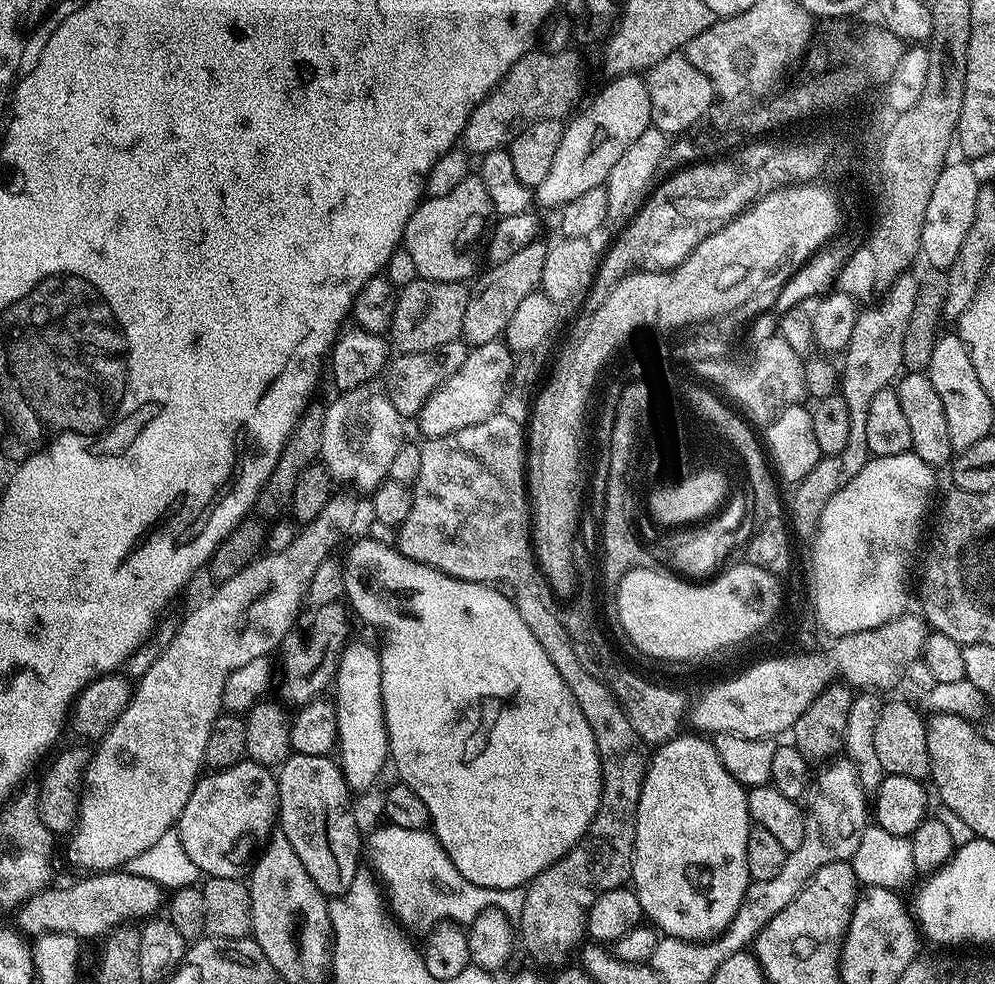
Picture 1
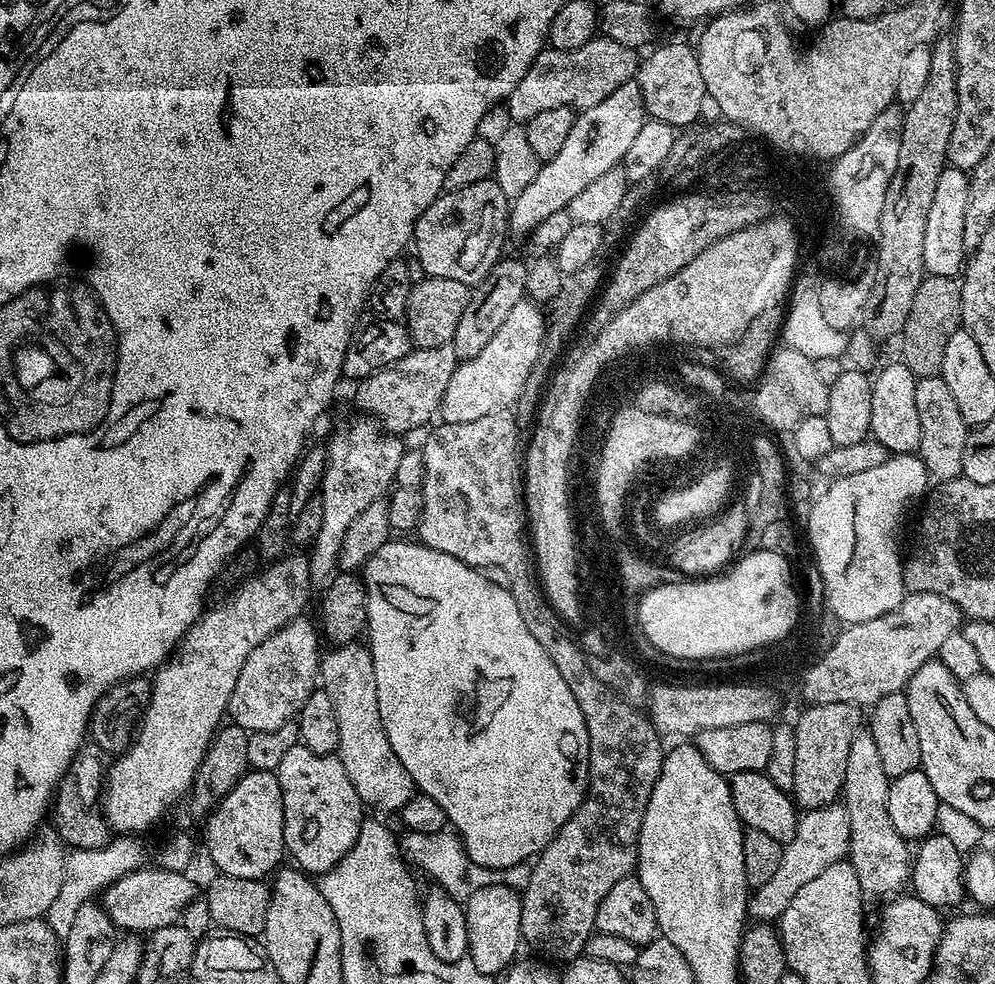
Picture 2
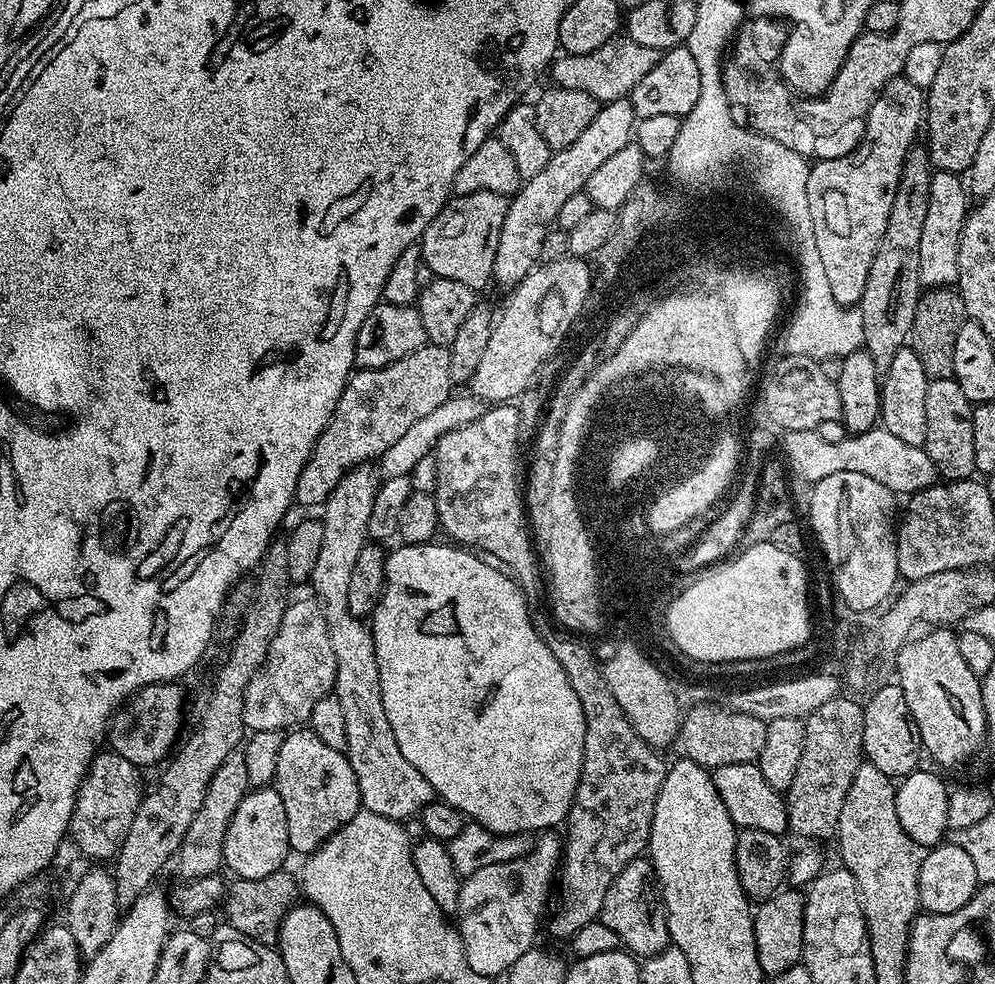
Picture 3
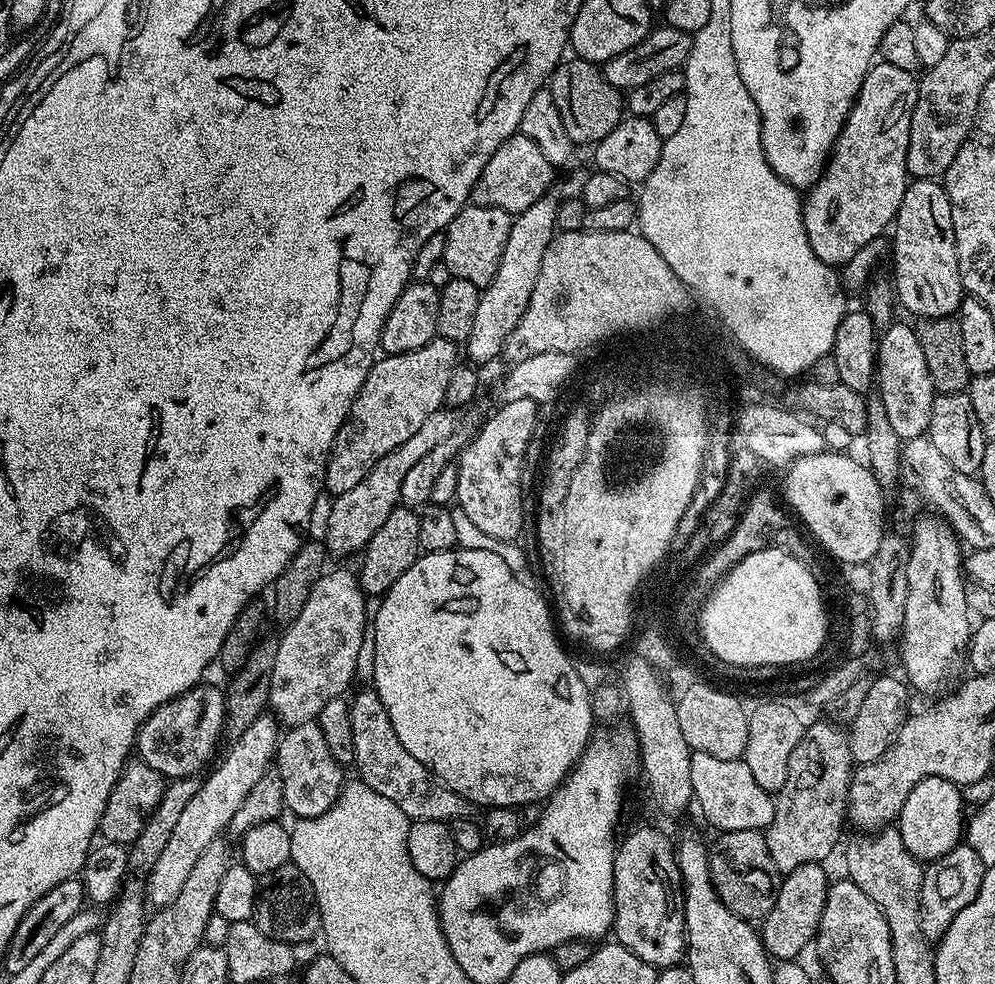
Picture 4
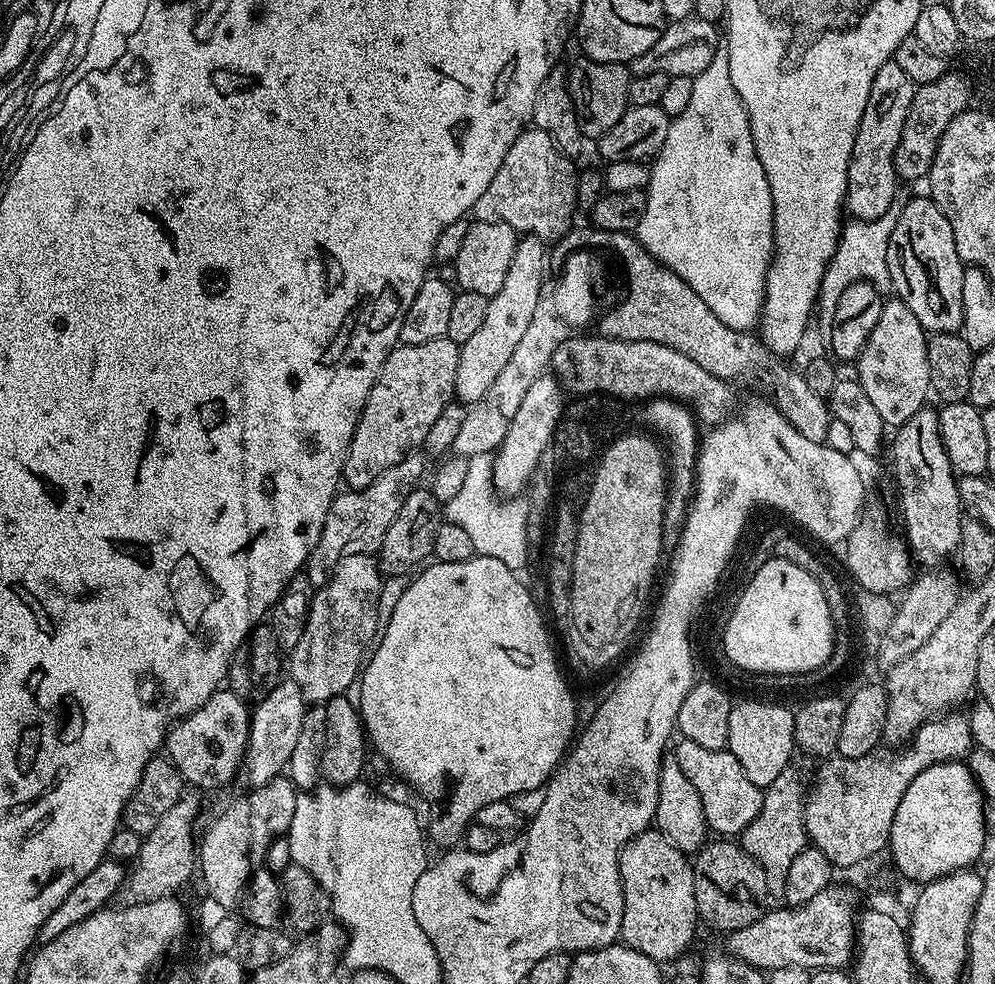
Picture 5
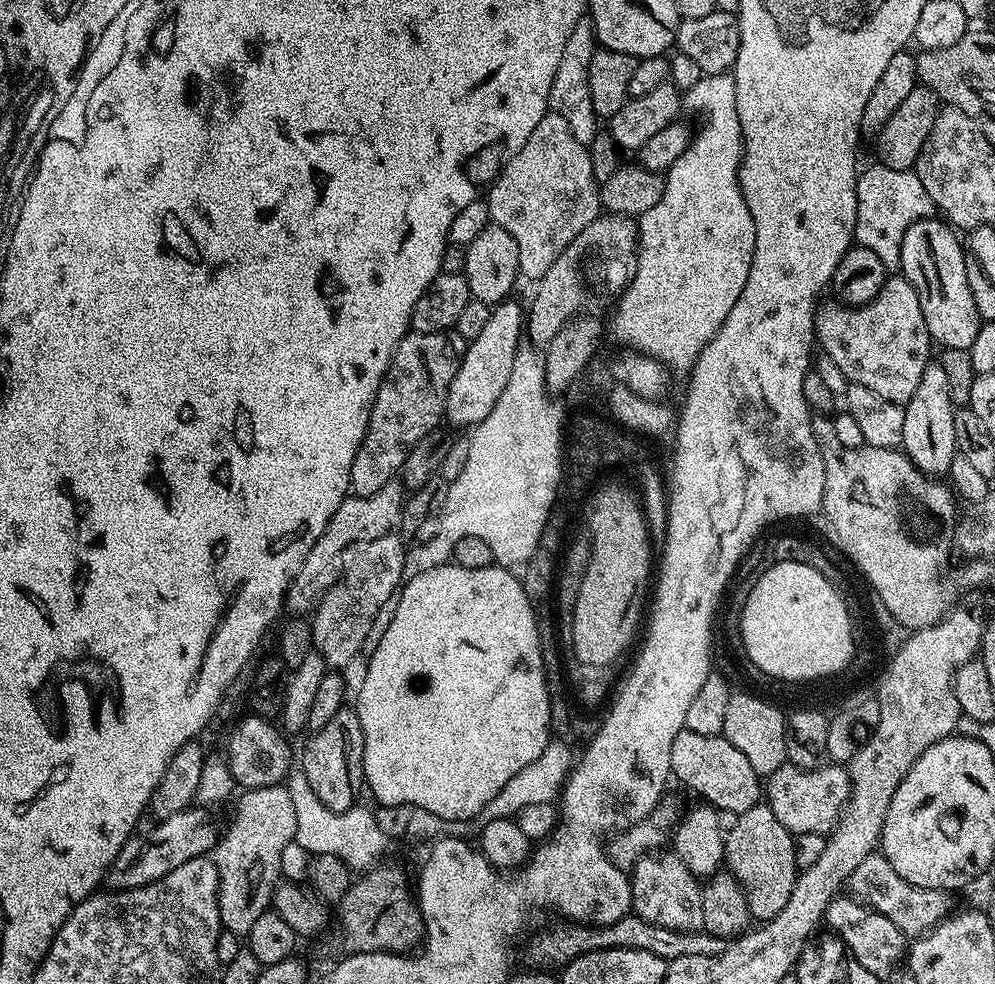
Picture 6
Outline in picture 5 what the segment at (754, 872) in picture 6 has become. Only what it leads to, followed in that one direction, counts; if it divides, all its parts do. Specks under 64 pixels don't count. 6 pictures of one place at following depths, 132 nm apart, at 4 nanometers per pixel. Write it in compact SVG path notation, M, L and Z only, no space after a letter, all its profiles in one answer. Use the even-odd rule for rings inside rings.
M789 766L770 782L770 786L763 789L764 801L762 810L758 810L758 818L746 826L746 830L741 832L738 842L762 866L763 873L766 874L766 886L769 893L783 893L786 886L786 873L790 870L790 865L794 863L794 858L798 858L800 851L809 843L808 833L804 830L804 802L806 799L806 780L796 769L796 766Z

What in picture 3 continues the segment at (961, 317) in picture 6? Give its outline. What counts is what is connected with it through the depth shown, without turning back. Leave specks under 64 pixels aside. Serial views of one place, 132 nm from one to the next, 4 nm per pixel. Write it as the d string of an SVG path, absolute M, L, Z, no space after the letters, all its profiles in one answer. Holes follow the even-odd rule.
M933 171L930 178L930 194L926 206L926 218L922 222L922 246L918 246L918 270L925 289L947 288L958 278L958 242L964 220L970 211L966 184L957 173Z

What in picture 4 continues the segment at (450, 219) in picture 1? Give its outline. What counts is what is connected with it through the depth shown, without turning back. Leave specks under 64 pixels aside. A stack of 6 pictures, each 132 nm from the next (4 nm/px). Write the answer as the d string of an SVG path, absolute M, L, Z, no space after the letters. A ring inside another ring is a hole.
M469 203L453 218L444 232L446 250L444 262L450 274L457 280L474 282L481 290L498 274L498 262L502 262L502 250L506 250L506 238L510 238L513 213L497 208L487 208Z

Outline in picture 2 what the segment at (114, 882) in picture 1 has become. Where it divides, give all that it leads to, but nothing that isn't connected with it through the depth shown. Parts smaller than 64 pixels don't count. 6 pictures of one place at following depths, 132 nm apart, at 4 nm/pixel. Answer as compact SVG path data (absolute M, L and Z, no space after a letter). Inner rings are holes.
M141 866L134 872L127 872L102 892L106 914L116 923L117 929L128 934L151 934L162 926L175 924L182 910L198 899L196 884L188 872L175 872L163 866L148 867Z

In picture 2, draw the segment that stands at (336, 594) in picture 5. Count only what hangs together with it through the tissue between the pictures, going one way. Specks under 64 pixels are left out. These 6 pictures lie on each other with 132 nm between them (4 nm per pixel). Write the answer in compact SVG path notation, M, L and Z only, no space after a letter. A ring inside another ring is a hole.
M304 619L290 621L286 627L266 638L262 646L254 646L254 650L250 650L250 658L246 658L242 674L238 674L238 682L234 682L234 694L228 703L227 715L231 723L250 734L273 732L283 724L295 721L306 698L317 691L322 642L317 625Z

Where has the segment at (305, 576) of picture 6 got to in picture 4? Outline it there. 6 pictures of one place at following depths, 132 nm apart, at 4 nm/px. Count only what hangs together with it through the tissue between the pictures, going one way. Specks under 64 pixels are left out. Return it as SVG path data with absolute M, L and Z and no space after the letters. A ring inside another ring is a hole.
M447 407L430 414L430 418L422 422L422 427L411 438L406 438L406 442L402 442L398 450L386 454L386 458L379 460L374 470L370 470L370 474L366 474L366 478L358 482L358 486L353 486L352 489L346 490L346 494L337 496L331 501L333 504L328 512L328 525L324 528L324 536L322 535L322 543L331 555L333 552L336 556L348 556L351 552L359 553L368 545L370 538L374 538L378 526L382 526L382 522L386 522L386 518L390 518L390 514L400 504L402 478L406 478L406 473L425 454L430 454L434 446L457 435L456 416L457 413Z

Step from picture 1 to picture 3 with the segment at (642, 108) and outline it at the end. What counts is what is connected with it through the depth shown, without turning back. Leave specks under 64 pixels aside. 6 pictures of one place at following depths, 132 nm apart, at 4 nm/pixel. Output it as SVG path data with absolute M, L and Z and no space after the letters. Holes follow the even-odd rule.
M631 99L607 101L594 116L594 122L586 126L586 131L571 146L566 146L566 150L561 152L553 152L550 162L546 162L546 167L539 174L534 174L534 178L521 183L516 195L508 201L506 222L502 222L502 234L498 237L498 254L494 258L492 271L492 279L497 285L500 283L504 290L511 290L522 282L522 278L526 278L526 274L530 274L532 269L541 263L542 242L546 242L546 234L553 227L563 204L574 194L584 191L586 182L590 182L590 174L594 174L594 170L598 170L598 166L602 166L606 158L622 150L622 146L633 143L637 123Z

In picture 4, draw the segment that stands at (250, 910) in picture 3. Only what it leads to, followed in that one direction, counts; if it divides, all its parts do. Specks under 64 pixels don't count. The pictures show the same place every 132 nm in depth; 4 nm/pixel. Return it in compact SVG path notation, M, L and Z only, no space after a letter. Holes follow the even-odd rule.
M291 862L278 866L278 870L270 870L270 874L259 877L256 893L256 911L254 923L262 934L275 940L281 940L293 946L301 946L307 940L321 935L320 907L316 901L316 892L310 886L306 874L298 870Z

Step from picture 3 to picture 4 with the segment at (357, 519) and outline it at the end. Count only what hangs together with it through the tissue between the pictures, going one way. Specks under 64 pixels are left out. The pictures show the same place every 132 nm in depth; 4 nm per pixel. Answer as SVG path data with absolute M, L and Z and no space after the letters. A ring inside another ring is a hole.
M374 690L360 692L356 697L351 697L350 726L354 726L354 765L358 770L359 779L364 781L370 790L378 790L382 798L390 798L402 814L406 814L409 821L417 820L475 820L482 814L481 805L470 802L466 797L458 795L441 784L435 776L431 775L428 767L402 742L398 742L398 734L394 734L394 726L390 726L390 720L386 714L386 708L382 706L382 700Z

